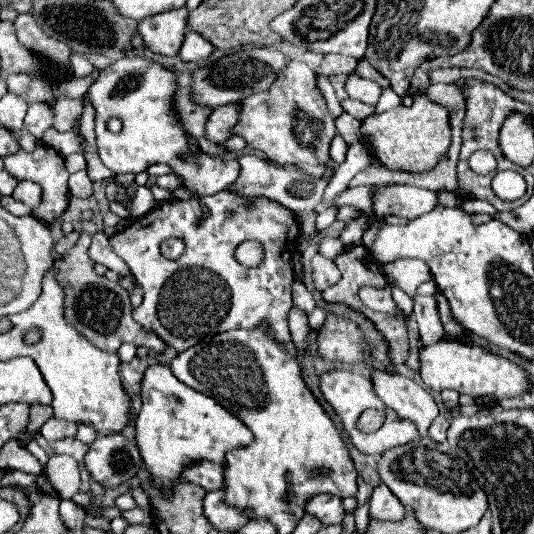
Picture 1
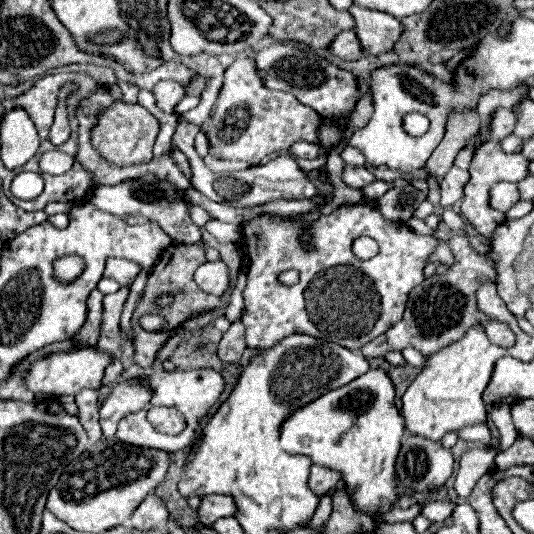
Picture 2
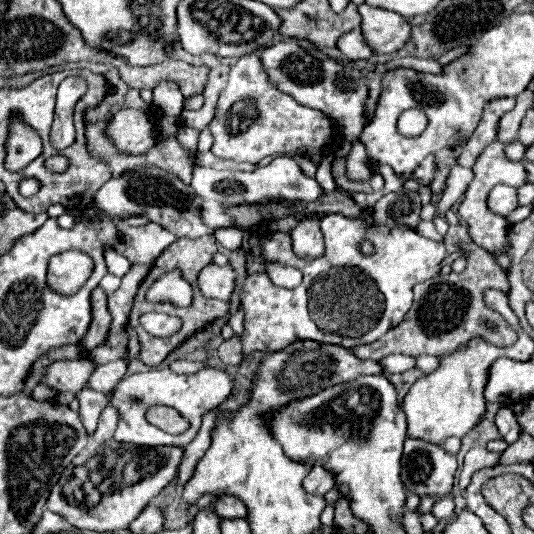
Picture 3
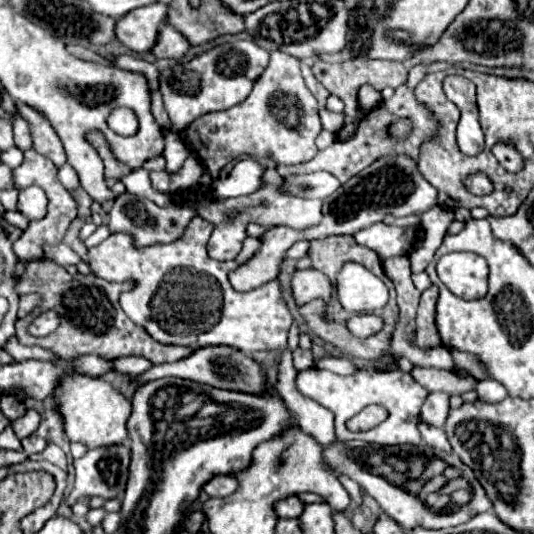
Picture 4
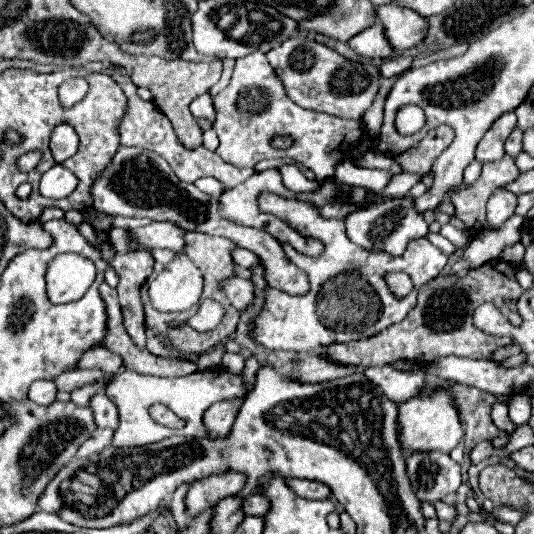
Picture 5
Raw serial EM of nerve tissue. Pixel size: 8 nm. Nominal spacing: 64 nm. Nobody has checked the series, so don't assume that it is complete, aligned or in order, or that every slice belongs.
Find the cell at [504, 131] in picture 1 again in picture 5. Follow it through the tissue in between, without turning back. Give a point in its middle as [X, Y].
[28, 161]

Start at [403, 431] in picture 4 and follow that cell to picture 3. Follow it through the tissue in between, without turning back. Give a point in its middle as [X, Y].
[194, 396]

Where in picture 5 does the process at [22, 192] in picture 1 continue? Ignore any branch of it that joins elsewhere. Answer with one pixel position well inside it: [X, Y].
[501, 206]

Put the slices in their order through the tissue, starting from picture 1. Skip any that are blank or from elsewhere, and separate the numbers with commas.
1, 2, 3, 4, 5

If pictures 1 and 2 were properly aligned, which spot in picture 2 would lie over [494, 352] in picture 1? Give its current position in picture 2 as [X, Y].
[39, 352]

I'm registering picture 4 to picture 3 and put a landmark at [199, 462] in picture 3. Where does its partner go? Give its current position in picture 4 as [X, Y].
[334, 462]

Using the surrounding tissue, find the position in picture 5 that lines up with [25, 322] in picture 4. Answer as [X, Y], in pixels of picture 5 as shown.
[508, 322]

